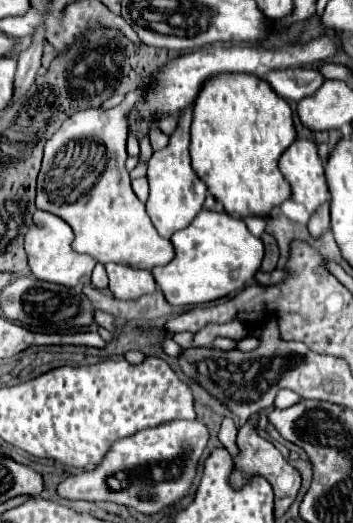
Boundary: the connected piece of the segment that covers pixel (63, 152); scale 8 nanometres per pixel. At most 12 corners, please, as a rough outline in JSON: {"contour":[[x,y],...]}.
{"contour":[[68,117],[46,141],[36,207],[98,263],[166,265],[126,171],[128,117]]}

